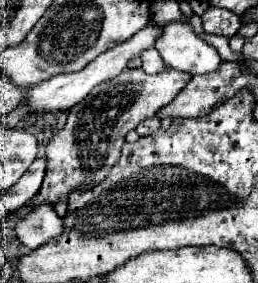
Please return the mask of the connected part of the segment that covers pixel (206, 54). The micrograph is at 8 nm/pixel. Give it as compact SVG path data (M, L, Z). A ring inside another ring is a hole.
M183 20L167 22L155 48L159 50L167 68L189 74L207 74L221 64L217 50L203 42L195 34L193 26Z

